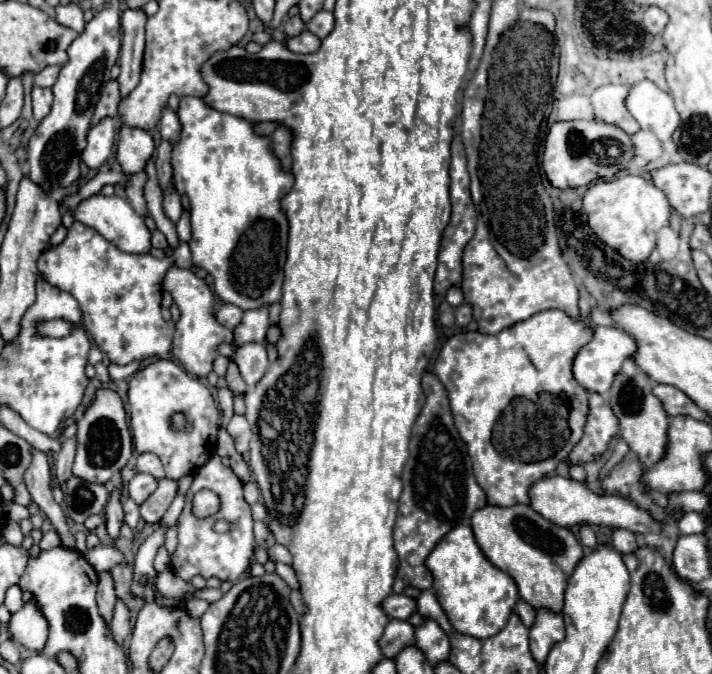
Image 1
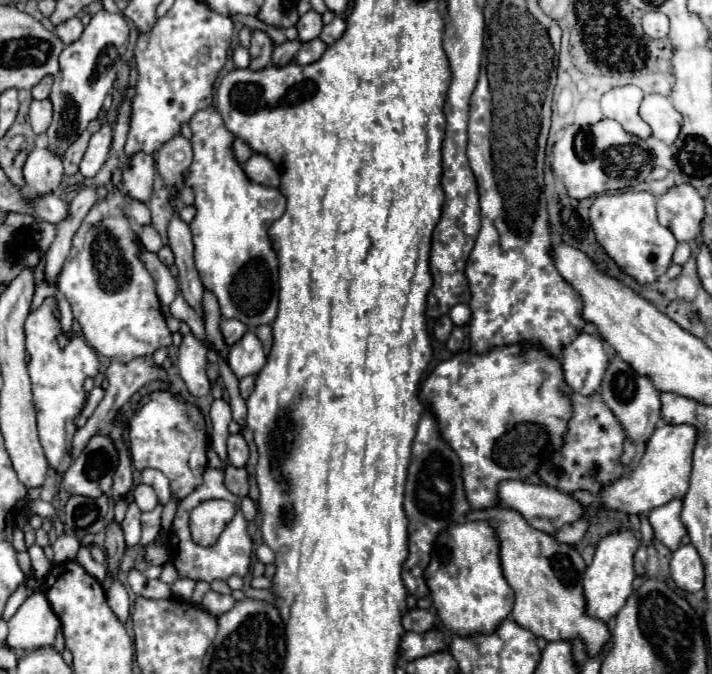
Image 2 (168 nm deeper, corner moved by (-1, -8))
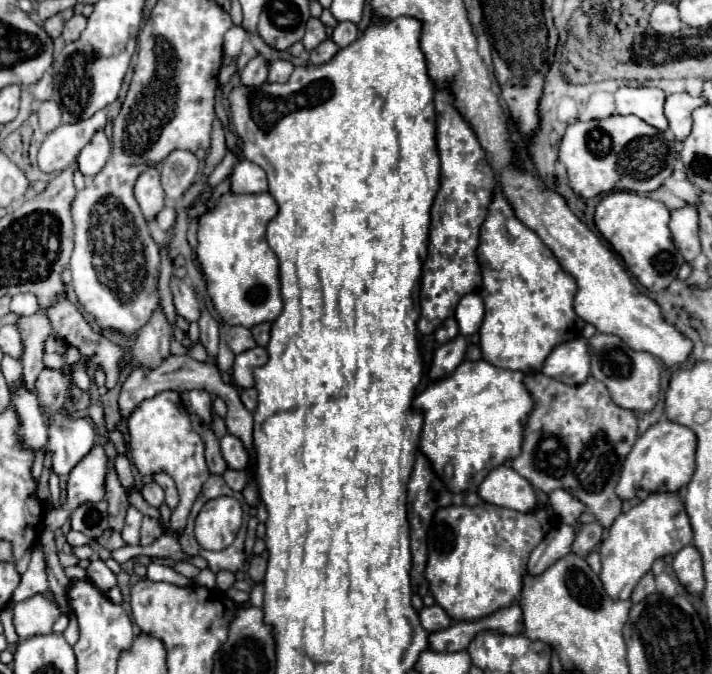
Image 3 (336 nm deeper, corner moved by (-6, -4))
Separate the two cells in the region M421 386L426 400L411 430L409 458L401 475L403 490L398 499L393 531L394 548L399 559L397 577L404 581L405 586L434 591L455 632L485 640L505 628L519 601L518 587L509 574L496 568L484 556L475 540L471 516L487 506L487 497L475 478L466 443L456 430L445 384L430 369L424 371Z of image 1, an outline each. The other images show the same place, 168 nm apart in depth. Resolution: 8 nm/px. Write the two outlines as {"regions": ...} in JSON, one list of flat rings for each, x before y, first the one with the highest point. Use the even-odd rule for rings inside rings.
{"regions":[[[430,369,424,371,421,386,426,400,411,430,409,458,401,475,403,490,400,499,398,499,398,515,395,520,393,540,399,559,397,577,404,581,405,586,412,586,424,591,432,590,434,583,433,576,425,564,430,552,447,535,447,532,451,532,451,528,471,525,473,512,487,506,487,497,475,478,473,463,468,455,466,443,456,430,445,384,442,384]],[[471,525,451,528,430,552,425,564,433,576,435,598,455,632,485,640,505,628,519,601,518,587,509,574,484,556]]]}

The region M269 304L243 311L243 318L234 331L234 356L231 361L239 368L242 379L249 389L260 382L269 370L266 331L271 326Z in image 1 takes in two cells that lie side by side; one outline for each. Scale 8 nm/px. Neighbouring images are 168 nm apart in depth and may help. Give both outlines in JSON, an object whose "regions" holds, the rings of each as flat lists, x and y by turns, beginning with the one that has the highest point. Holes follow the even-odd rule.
{"regions":[[[269,304,243,311,243,318,234,331,233,347,247,342,265,343,266,331,271,326]],[[247,342,239,345,235,347,235,353,231,361,238,366,240,375,246,381,249,389,254,389,254,386,260,382,260,379,269,370,267,345,262,342]]]}

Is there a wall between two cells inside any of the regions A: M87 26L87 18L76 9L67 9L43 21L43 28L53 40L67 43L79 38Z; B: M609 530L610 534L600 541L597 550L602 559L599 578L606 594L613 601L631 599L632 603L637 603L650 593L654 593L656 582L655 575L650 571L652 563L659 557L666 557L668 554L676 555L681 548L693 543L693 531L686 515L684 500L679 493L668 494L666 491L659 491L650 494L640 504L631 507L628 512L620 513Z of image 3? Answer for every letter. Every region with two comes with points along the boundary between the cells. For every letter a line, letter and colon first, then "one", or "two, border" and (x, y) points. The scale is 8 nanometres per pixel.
A: two, border (76, 11), (65, 22), (60, 38)
B: two, border (649, 571), (637, 582), (631, 592), (631, 598)

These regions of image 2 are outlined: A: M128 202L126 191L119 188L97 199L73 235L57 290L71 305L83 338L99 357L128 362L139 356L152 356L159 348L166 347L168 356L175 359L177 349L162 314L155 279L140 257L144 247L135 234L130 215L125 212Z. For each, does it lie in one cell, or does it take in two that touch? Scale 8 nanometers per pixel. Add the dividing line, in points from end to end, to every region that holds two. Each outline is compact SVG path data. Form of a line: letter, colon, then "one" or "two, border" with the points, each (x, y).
A: one

